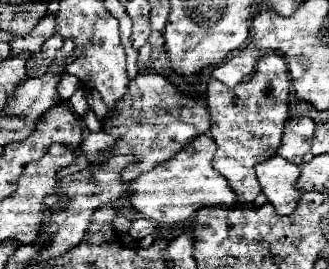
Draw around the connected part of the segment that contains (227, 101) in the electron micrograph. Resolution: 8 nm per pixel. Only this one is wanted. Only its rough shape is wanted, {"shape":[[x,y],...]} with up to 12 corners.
{"shape":[[260,57],[252,79],[208,81],[212,165],[240,195],[276,155],[290,117],[288,65]]}

